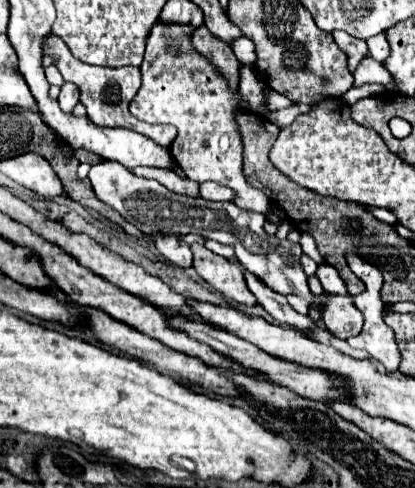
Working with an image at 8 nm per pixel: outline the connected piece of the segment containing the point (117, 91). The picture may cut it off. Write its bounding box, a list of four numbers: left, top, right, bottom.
[43,34,175,147]

